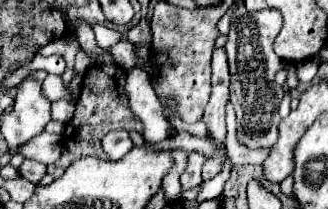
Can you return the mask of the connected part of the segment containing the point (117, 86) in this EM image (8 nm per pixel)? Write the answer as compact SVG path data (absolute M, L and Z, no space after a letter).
M90 67L90 71L84 75L84 81L82 81L82 91L80 91L80 103L76 107L76 115L72 117L72 121L66 125L66 147L64 147L64 153L62 157L48 165L48 173L52 177L60 177L72 161L80 159L80 157L98 157L98 159L108 159L108 155L102 151L102 137L110 131L116 131L116 129L128 129L132 123L140 123L130 107L128 107L128 101L126 101L126 95L124 95L124 81L126 81L126 71L120 69L120 75L118 77L96 77L96 71L100 73L100 69Z

